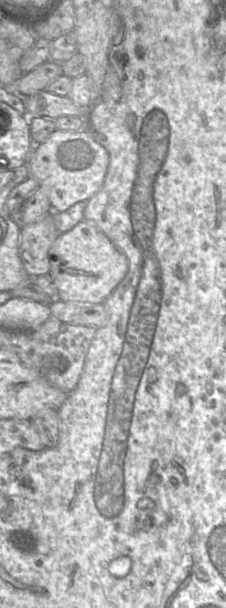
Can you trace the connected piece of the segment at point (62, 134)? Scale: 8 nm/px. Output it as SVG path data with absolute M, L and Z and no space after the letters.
M55 130L44 142L34 144L28 159L29 176L46 189L53 212L63 212L80 201L87 202L103 186L109 154L89 130Z

